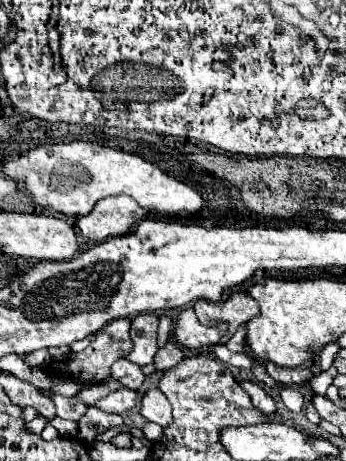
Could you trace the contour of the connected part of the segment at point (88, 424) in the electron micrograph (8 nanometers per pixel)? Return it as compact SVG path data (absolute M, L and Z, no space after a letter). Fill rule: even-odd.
M90 407L84 417L82 417L82 423L78 423L78 439L92 445L96 441L96 437L112 427L118 427L122 425L124 419L120 415L114 415L114 413L104 413L96 407Z

